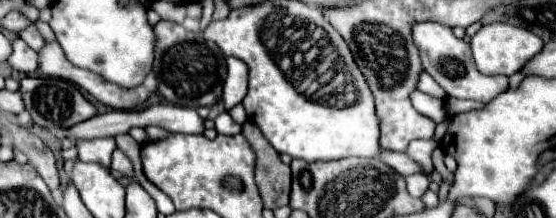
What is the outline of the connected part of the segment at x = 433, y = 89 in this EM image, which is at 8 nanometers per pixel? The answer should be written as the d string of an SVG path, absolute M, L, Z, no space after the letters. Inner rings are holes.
M422 72L422 74L420 74L418 90L420 90L420 92L426 92L426 94L430 94L430 96L434 96L434 98L446 100L446 92L436 84L436 80L434 80L428 72Z

